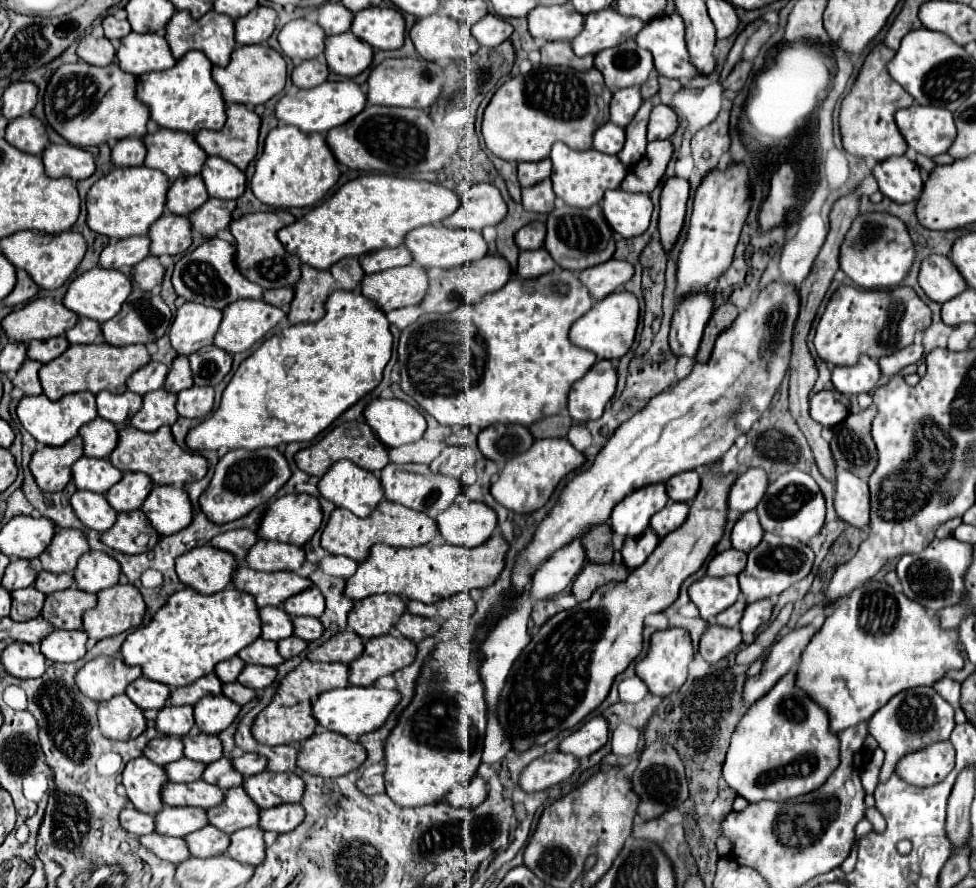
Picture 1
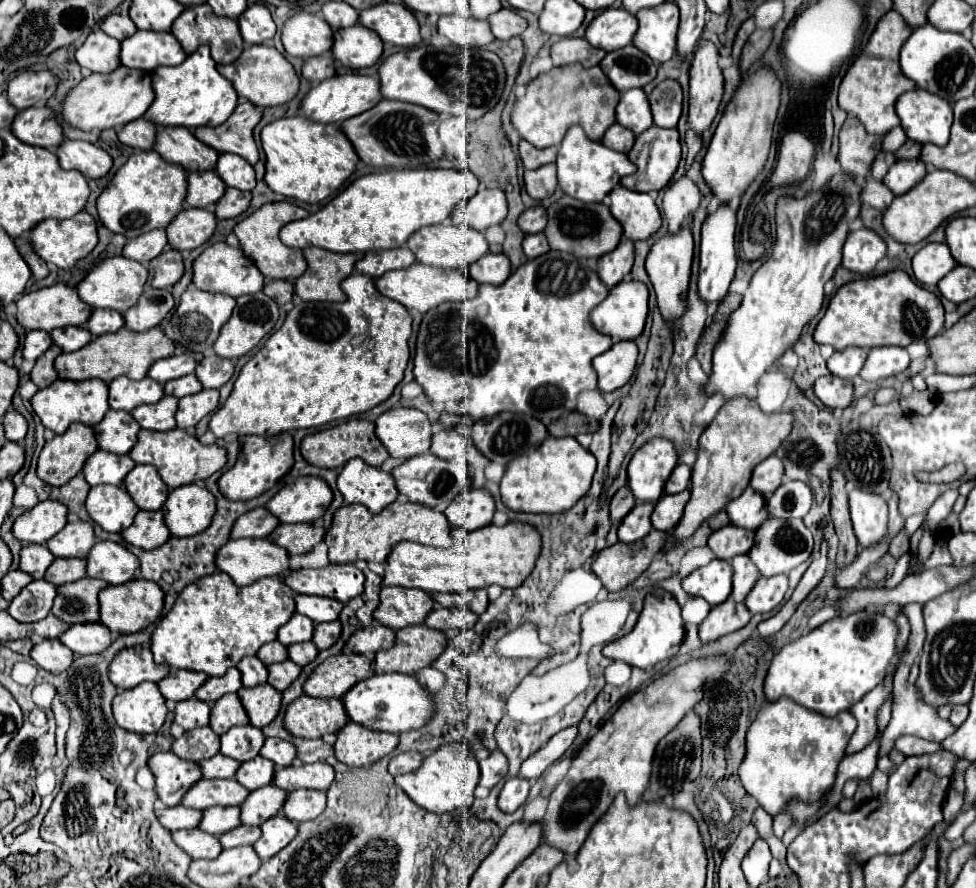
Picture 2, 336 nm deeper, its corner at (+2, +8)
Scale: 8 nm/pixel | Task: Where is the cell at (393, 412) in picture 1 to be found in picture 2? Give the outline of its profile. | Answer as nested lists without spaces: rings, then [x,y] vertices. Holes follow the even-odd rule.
[[[390,409],[376,419],[376,437],[390,457],[408,459],[430,449],[430,421],[418,409]]]

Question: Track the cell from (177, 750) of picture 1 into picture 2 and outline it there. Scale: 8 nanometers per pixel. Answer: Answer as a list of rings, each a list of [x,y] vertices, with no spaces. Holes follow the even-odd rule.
[[[210,727],[186,731],[172,745],[172,753],[196,763],[214,757],[218,751],[220,751],[220,737]]]

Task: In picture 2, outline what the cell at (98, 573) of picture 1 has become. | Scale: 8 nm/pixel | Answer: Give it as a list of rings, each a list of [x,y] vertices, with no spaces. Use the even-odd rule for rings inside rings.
[[[98,541],[88,553],[88,577],[104,579],[110,585],[130,581],[140,565],[138,557],[112,541]]]

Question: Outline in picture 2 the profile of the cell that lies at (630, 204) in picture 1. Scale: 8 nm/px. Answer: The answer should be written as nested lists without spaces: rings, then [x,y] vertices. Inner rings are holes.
[[[616,185],[610,193],[610,211],[630,241],[644,241],[662,227],[660,211],[648,193],[636,193]]]

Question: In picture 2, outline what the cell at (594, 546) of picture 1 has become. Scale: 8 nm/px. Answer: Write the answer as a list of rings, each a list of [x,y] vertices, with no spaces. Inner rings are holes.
[[[622,487],[616,491],[616,495],[610,501],[610,517],[624,519],[634,505],[636,505],[636,499],[632,499],[632,491],[628,491],[628,487]]]

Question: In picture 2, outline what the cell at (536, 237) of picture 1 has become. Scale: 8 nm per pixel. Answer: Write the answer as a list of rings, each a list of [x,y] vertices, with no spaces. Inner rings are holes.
[[[536,205],[536,207],[526,209],[526,211],[520,215],[518,225],[520,225],[520,229],[522,229],[524,233],[540,233],[540,231],[544,231],[546,221],[548,221],[546,209],[544,209],[542,205]]]

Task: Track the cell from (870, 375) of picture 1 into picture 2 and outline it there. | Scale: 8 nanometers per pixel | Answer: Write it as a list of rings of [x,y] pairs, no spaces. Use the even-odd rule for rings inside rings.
[[[848,347],[844,351],[836,351],[830,359],[828,359],[828,369],[832,375],[840,377],[840,379],[852,379],[860,373],[864,361],[866,361],[868,351],[862,347]]]

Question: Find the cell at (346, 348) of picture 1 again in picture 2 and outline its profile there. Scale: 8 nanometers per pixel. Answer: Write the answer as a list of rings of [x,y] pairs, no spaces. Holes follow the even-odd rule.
[[[354,273],[350,277],[344,279],[344,293],[346,293],[346,301],[344,303],[324,303],[324,301],[312,301],[312,303],[306,303],[306,301],[296,301],[294,309],[286,315],[286,321],[282,323],[282,327],[270,335],[270,339],[264,343],[264,347],[242,367],[236,383],[234,383],[234,389],[230,393],[230,397],[226,399],[226,403],[212,415],[210,419],[210,431],[216,435],[216,437],[224,437],[224,435],[276,435],[280,431],[294,431],[294,429],[304,429],[304,427],[320,427],[320,425],[326,425],[326,423],[332,423],[334,419],[346,419],[350,415],[356,415],[356,413],[364,413],[376,405],[380,405],[382,401],[386,401],[394,387],[404,379],[404,369],[406,369],[406,363],[410,359],[410,347],[408,347],[408,339],[412,335],[412,317],[408,313],[408,309],[404,305],[400,305],[398,301],[392,301],[388,297],[384,297],[376,285],[374,285],[374,279],[370,275],[362,275],[362,273]]]

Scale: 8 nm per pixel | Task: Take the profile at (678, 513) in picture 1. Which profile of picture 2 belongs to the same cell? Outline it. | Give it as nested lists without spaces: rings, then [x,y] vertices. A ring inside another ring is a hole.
[[[682,491],[676,495],[662,495],[660,501],[656,501],[654,513],[652,513],[652,525],[658,531],[672,531],[678,521],[682,519],[684,505],[690,499],[690,491]]]

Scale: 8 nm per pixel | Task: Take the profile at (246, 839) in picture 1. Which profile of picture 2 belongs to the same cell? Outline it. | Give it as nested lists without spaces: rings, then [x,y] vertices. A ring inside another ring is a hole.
[[[284,813],[262,823],[262,837],[254,843],[258,857],[262,861],[268,861],[270,857],[274,857],[296,837],[296,831],[298,831],[298,825],[290,819],[286,819]]]

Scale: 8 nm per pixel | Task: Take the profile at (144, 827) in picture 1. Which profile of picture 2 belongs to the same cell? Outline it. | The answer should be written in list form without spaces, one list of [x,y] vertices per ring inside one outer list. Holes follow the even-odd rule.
[[[176,805],[176,807],[158,809],[158,811],[156,811],[156,817],[158,817],[158,821],[160,821],[168,831],[194,829],[194,827],[200,825],[202,811],[188,809],[188,807],[184,807],[184,805]]]

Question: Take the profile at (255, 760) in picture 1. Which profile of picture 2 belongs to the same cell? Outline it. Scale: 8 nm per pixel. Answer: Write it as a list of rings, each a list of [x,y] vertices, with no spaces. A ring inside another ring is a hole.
[[[274,737],[274,739],[266,739],[260,755],[274,761],[278,767],[290,767],[292,761],[296,759],[298,751],[296,751],[296,747],[292,743]]]

